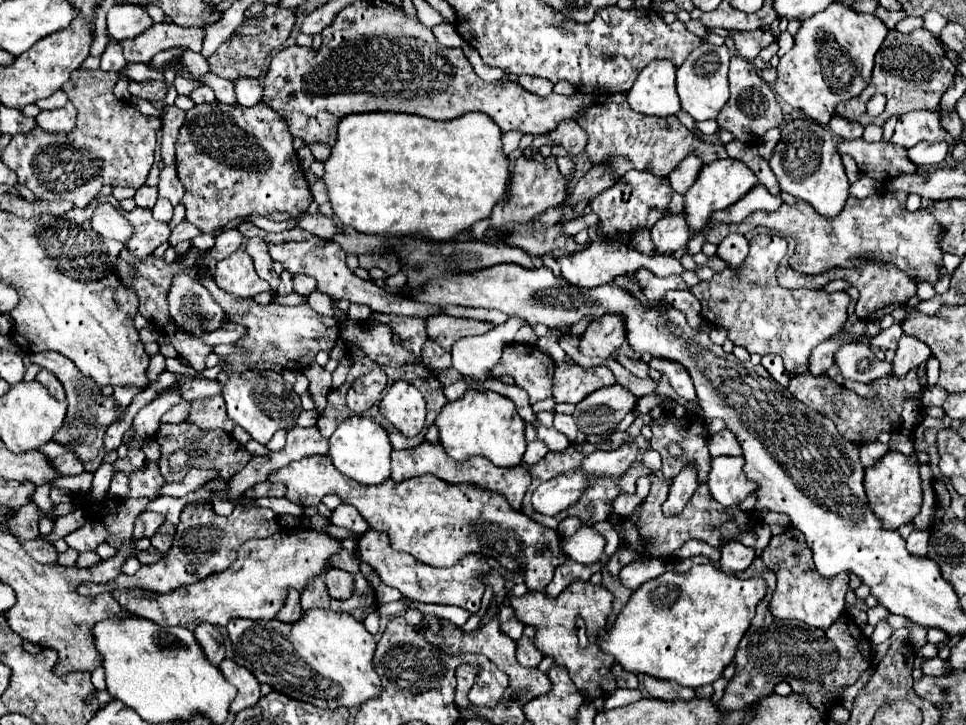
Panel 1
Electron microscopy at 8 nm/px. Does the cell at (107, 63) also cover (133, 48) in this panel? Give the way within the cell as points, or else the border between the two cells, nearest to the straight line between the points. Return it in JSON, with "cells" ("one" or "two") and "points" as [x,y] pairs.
{"cells":"two","points":[[119,42],[119,46],[122,46],[123,58],[127,61],[127,63]]}

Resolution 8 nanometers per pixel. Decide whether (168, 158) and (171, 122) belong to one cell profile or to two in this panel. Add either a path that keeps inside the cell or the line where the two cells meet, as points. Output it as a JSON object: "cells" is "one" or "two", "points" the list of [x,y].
{"cells":"one","points":[[167,140]]}

